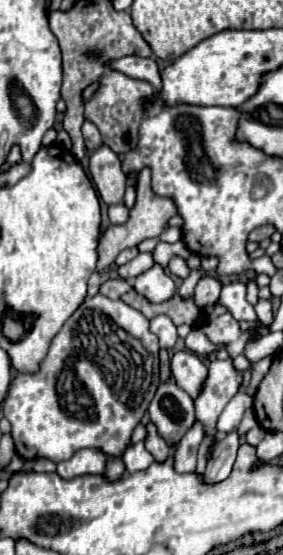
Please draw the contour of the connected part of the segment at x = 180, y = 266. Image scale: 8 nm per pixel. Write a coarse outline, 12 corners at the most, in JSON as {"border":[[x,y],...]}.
{"border":[[172,257],[168,263],[174,275],[186,279],[190,269],[182,257]]}

